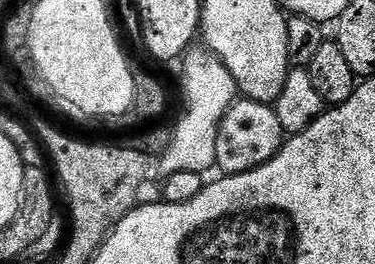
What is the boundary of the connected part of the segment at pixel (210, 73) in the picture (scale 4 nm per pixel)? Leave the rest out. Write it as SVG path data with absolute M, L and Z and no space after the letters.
M194 45L185 52L180 60L181 66L181 95L185 98L185 112L177 119L177 124L172 124L173 140L171 145L160 156L162 172L165 175L171 173L183 173L184 171L208 172L208 167L212 168L216 164L215 157L215 141L219 137L218 125L223 121L223 117L227 113L227 109L232 103L236 103L239 98L237 82L235 77L231 77L231 73L223 65L223 61L218 59L212 51L201 45Z

